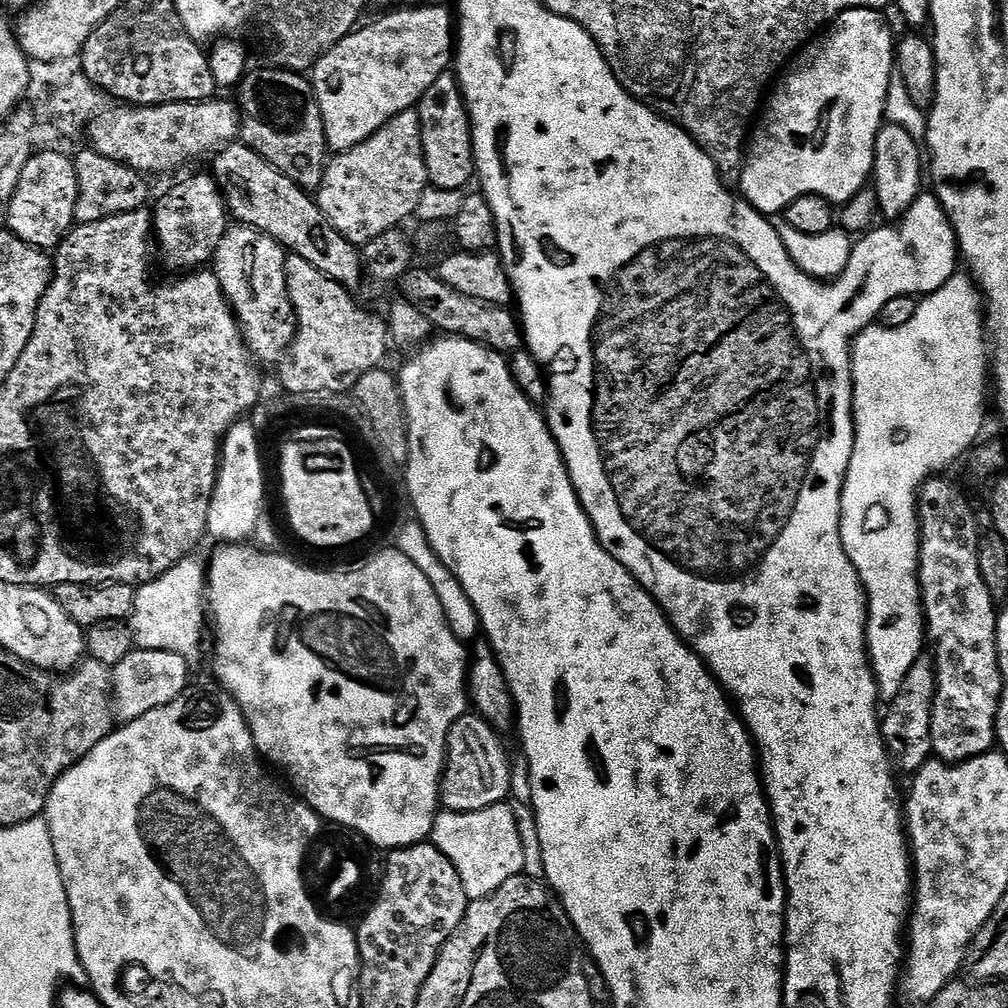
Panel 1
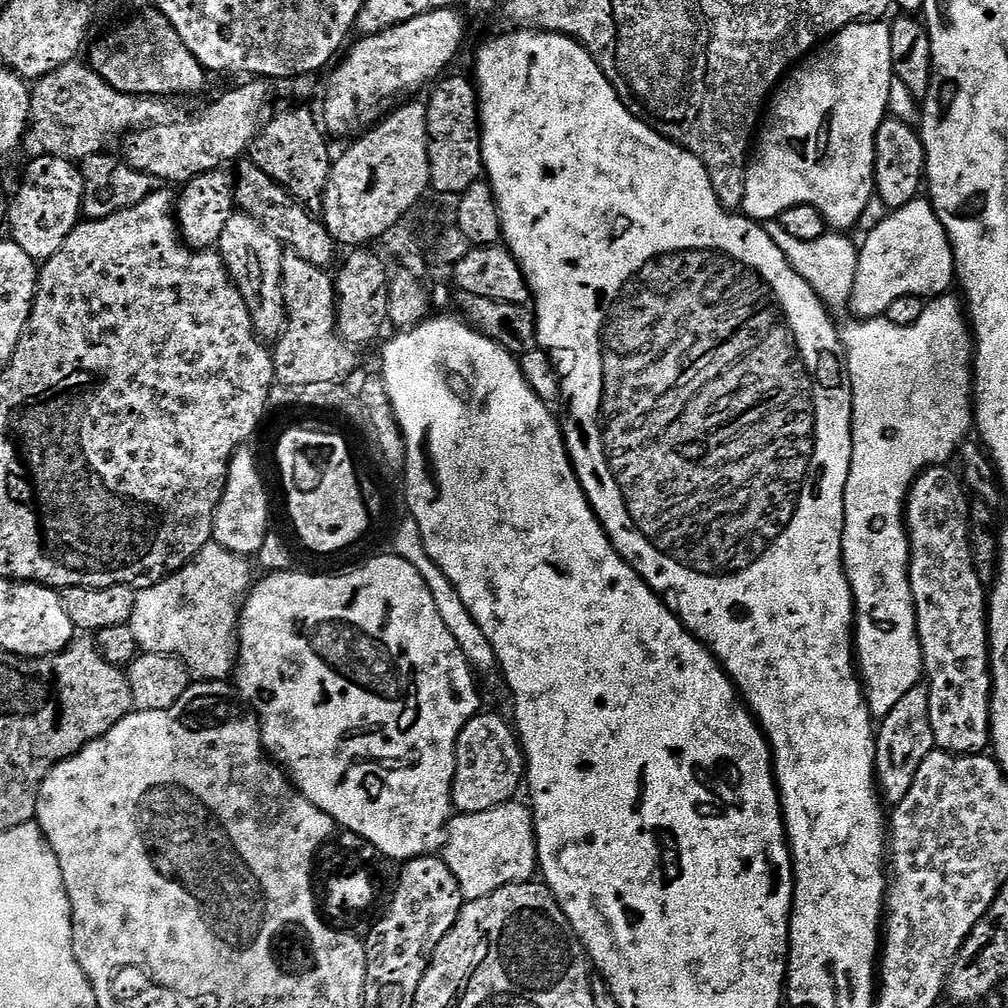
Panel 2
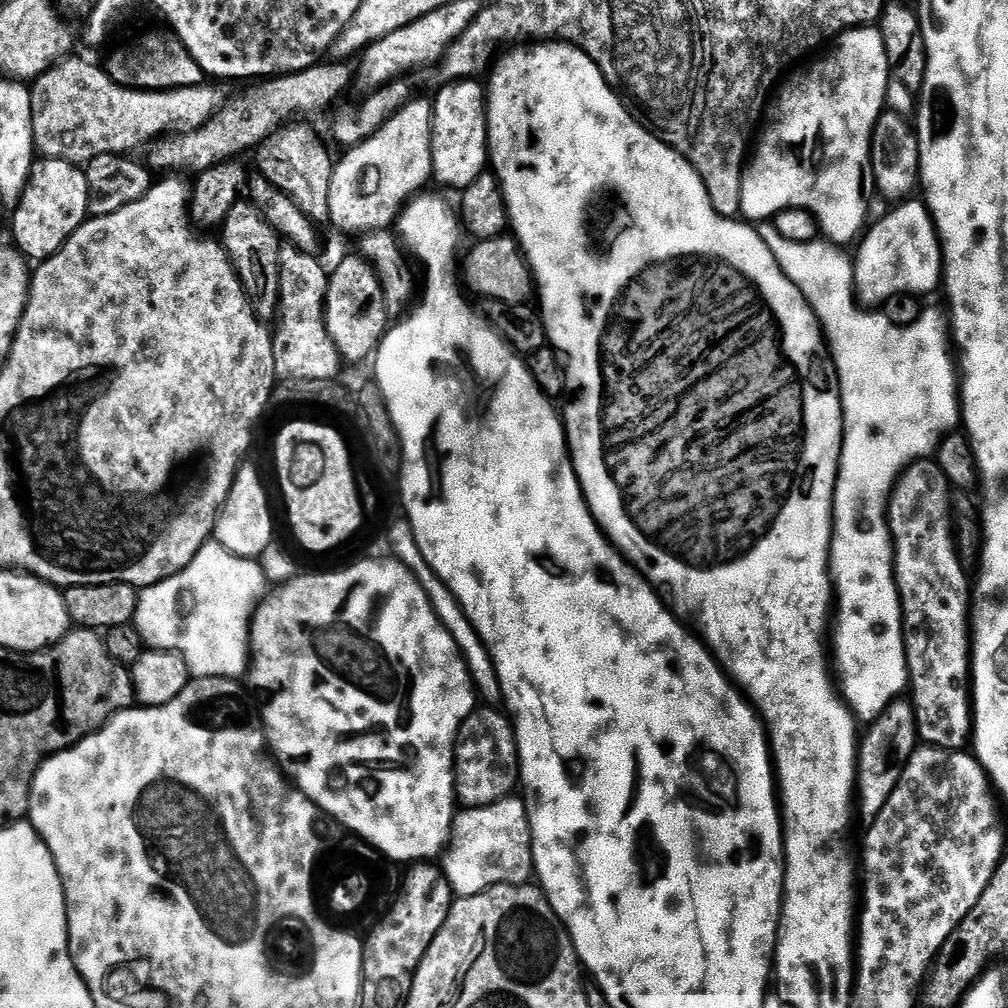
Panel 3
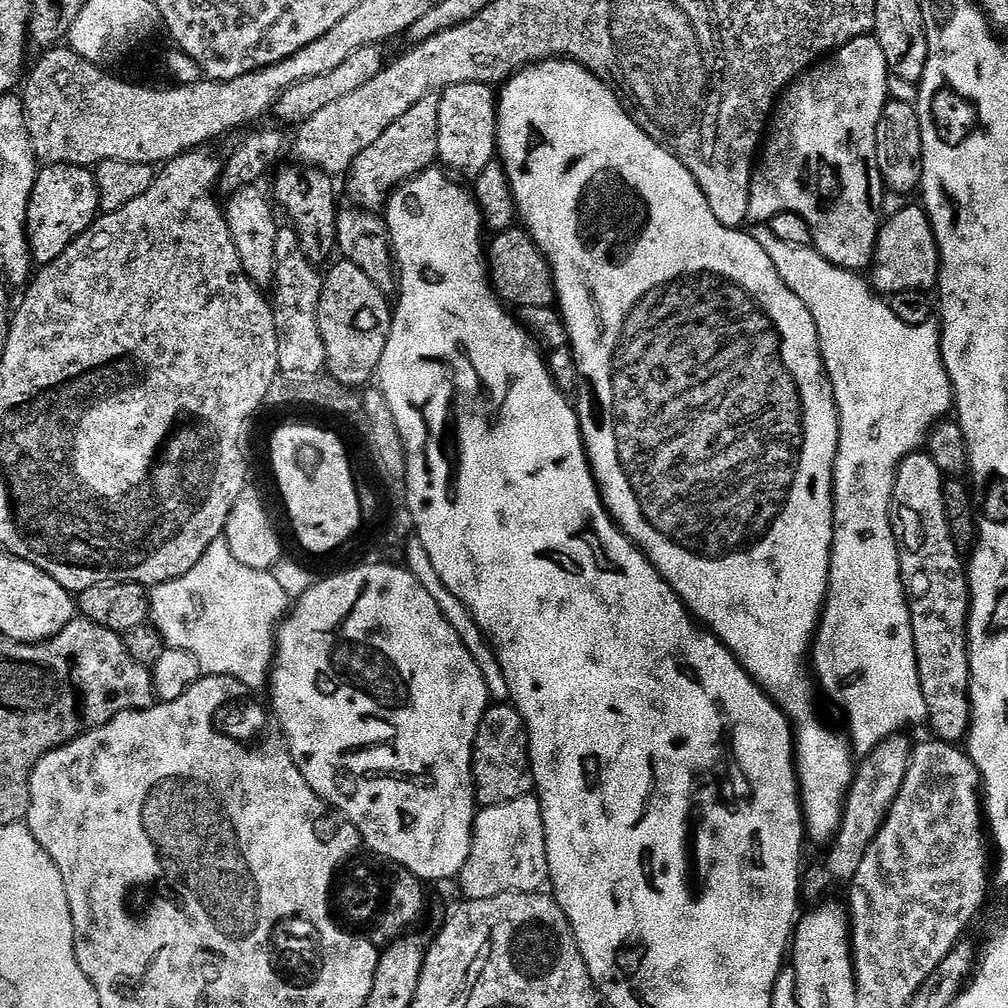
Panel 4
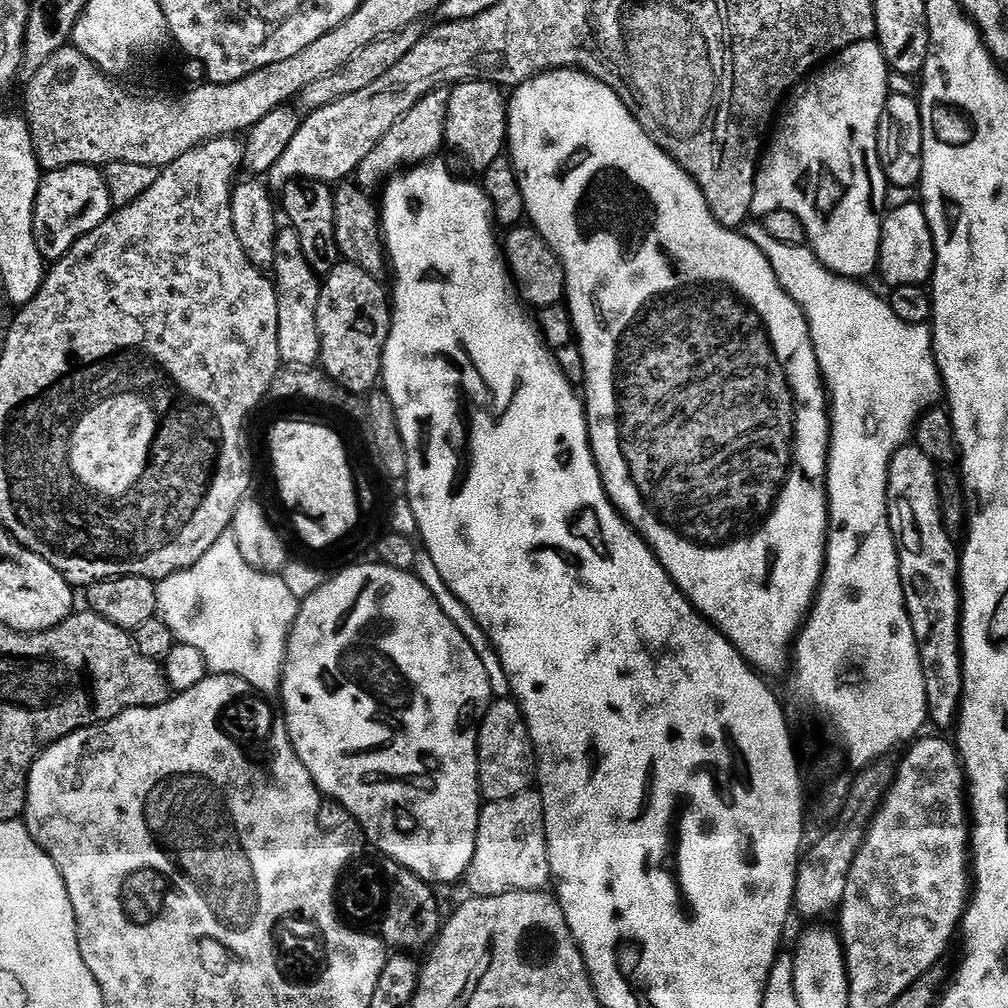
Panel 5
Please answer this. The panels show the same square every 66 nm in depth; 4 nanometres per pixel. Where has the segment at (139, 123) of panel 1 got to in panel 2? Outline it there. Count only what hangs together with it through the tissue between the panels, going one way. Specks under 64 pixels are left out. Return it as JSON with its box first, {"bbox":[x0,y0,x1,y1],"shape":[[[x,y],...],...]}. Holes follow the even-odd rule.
{"bbox":[126,78,274,186],"shape":[[[256,78],[248,83],[252,84],[222,93],[209,108],[202,109],[189,120],[180,120],[177,124],[153,124],[151,128],[139,129],[131,137],[132,145],[126,153],[128,164],[157,181],[177,180],[177,185],[183,186],[203,172],[223,169],[228,166],[224,164],[231,160],[239,161],[239,156],[251,149],[252,143],[263,133],[265,124],[274,115],[273,109],[268,109],[265,81]]]}

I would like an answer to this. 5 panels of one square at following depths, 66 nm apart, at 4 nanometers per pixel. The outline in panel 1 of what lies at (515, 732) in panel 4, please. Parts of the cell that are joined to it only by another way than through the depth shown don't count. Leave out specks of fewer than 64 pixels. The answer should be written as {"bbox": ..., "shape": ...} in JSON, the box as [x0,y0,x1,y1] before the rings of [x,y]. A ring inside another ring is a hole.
{"bbox":[440,714,512,811],"shape":[[[465,714],[456,719],[448,735],[444,774],[440,777],[440,803],[447,811],[486,810],[509,799],[512,764],[500,736],[501,733],[479,714]]]}

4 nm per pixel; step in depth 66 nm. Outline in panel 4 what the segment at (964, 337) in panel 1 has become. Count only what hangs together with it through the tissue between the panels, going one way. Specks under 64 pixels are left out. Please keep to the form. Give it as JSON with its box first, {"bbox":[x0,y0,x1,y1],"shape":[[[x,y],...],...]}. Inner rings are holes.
{"bbox":[785,268,954,757],"shape":[[[842,268],[842,274],[834,286],[830,286],[826,280],[822,280],[806,274],[800,279],[800,284],[792,284],[791,279],[785,280],[786,286],[802,298],[806,310],[810,314],[816,312],[816,304],[805,304],[810,300],[832,300],[832,324],[824,324],[824,316],[812,316],[818,330],[820,339],[820,353],[824,359],[824,369],[828,372],[828,377],[832,383],[832,393],[836,399],[836,409],[840,415],[840,445],[836,455],[836,470],[834,473],[834,503],[832,505],[832,566],[828,570],[828,595],[824,602],[824,607],[820,613],[820,623],[816,629],[810,649],[810,664],[814,669],[815,679],[818,681],[818,688],[825,692],[838,707],[844,711],[844,716],[848,719],[848,732],[851,747],[857,757],[869,756],[879,744],[886,738],[897,735],[903,730],[908,730],[911,724],[923,725],[928,718],[926,710],[926,698],[922,698],[922,682],[918,676],[918,662],[916,661],[916,651],[914,650],[914,630],[912,629],[912,619],[908,609],[908,599],[902,586],[900,577],[900,551],[896,545],[896,535],[891,530],[886,530],[886,525],[890,520],[892,510],[892,487],[896,481],[896,468],[901,460],[906,459],[911,452],[917,451],[925,443],[928,431],[938,420],[945,419],[953,411],[954,397],[952,394],[952,383],[948,381],[948,372],[942,362],[940,353],[940,329],[935,323],[929,322],[922,326],[906,326],[906,322],[898,322],[894,318],[894,310],[883,299],[878,298],[877,293],[870,287],[869,281],[863,280],[860,272],[851,272]]]}

